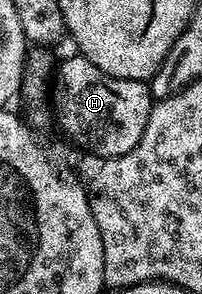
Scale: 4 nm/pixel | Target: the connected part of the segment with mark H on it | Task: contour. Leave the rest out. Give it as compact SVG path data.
M78 54L60 64L58 61L53 72L53 100L54 96L53 120L55 116L60 130L77 147L98 158L129 154L141 142L141 134L145 134L153 103L151 89L144 81L113 78Z

